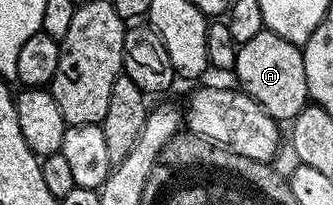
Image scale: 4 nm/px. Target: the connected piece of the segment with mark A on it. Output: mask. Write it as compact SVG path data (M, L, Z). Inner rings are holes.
M263 29L252 36L252 40L238 46L236 64L232 71L238 77L237 85L243 94L248 95L268 116L279 123L289 123L308 104L308 80L304 76L304 56L299 47L293 46L284 36L276 36L276 32Z

